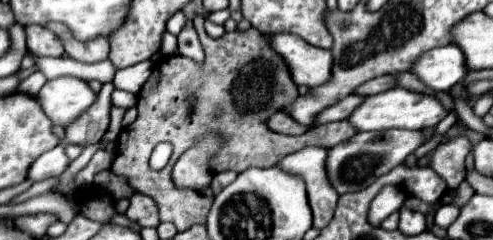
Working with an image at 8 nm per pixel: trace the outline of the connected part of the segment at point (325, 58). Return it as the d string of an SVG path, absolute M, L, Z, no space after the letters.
M273 34L267 38L271 40L271 46L275 46L275 52L287 60L291 76L299 86L317 88L331 80L331 50L311 46L295 34Z

